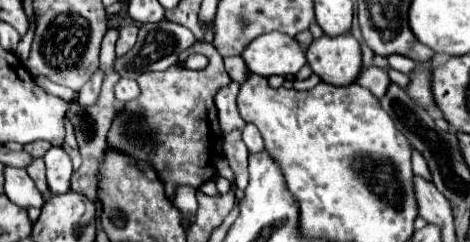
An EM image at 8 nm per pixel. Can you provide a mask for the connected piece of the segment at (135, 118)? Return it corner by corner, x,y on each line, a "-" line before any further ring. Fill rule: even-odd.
195,41
191,49
179,55
179,63
171,65
171,69
143,73
139,77
141,95
115,115
107,135
109,145
137,159
151,161
157,169
157,175
165,183
167,193
171,193
171,187
177,185
201,187
205,181
217,177
215,159
223,155
215,95
229,83
231,77
225,71
223,57
217,53
217,49
211,43
-
191,53
205,55
209,65
201,71
183,67
183,61

